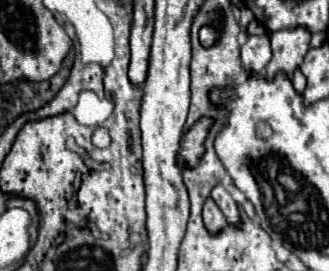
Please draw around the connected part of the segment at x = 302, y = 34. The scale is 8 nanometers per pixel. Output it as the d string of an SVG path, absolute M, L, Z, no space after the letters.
M302 27L284 29L270 33L270 41L274 55L266 65L266 79L274 79L278 73L284 73L288 79L292 79L292 73L300 67L308 51L310 33Z

